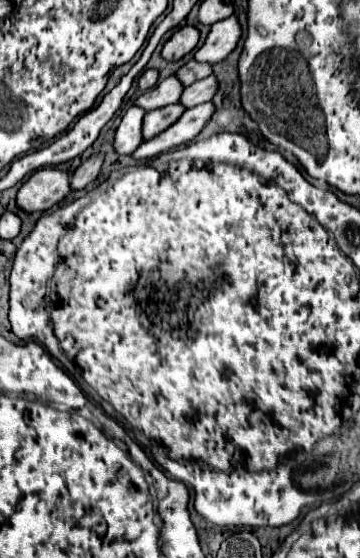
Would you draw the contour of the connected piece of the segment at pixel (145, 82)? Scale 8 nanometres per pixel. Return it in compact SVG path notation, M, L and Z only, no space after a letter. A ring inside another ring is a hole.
M145 70L143 74L141 74L141 78L139 78L139 82L137 82L137 86L139 86L139 90L149 90L149 88L153 88L155 84L157 84L157 78L159 78L159 72L157 70Z

